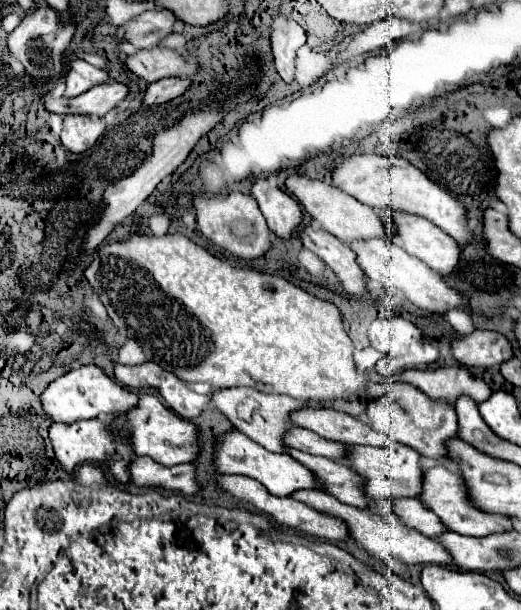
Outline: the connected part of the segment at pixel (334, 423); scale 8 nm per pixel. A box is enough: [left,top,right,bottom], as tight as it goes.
[292,410,384,446]

